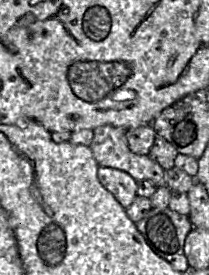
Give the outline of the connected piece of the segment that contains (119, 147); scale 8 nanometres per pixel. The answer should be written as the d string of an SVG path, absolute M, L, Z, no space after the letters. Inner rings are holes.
M110 125L93 129L89 147L98 165L125 171L136 181L149 180L156 187L165 186L165 170L148 155L138 155L130 150L126 130Z

